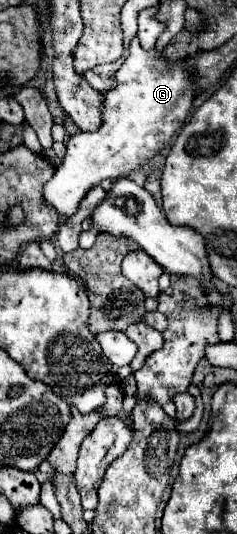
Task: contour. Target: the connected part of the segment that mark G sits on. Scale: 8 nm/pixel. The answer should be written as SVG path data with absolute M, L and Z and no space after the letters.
M135 37L129 47L129 57L117 71L117 87L105 93L103 127L95 133L81 131L69 137L63 165L55 169L55 175L45 185L45 201L63 217L71 217L91 187L99 185L103 179L115 181L127 177L129 171L155 157L183 127L193 99L195 77L189 75L187 61L167 63L155 49L145 51Z

